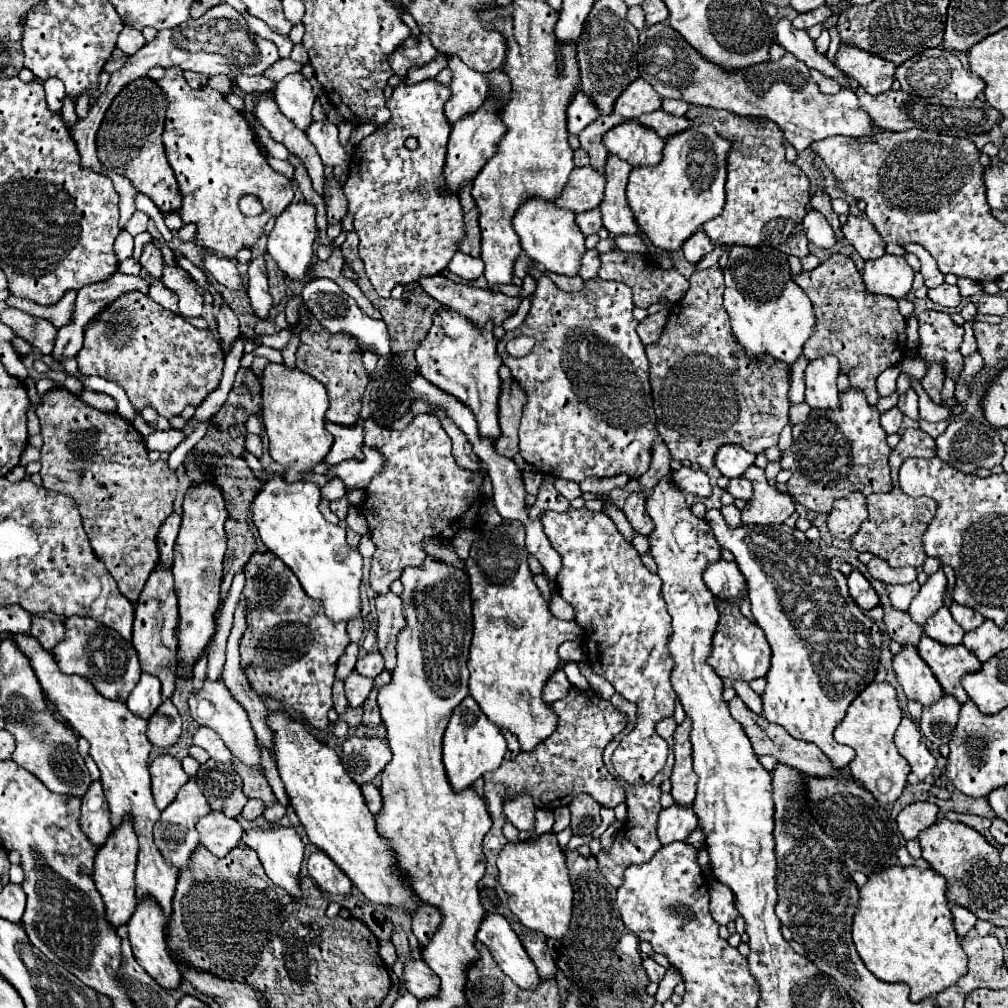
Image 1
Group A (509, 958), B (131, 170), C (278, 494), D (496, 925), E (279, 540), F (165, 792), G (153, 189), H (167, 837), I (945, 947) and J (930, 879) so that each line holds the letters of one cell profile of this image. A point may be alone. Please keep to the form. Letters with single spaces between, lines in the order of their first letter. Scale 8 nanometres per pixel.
A D
B G
C E
F
H
I J

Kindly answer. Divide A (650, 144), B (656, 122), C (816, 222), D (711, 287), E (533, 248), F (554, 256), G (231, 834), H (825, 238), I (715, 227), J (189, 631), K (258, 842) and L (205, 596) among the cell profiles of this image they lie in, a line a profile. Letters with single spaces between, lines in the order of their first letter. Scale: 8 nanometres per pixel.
A
B
C H
D
E F
G
I
J L
K

